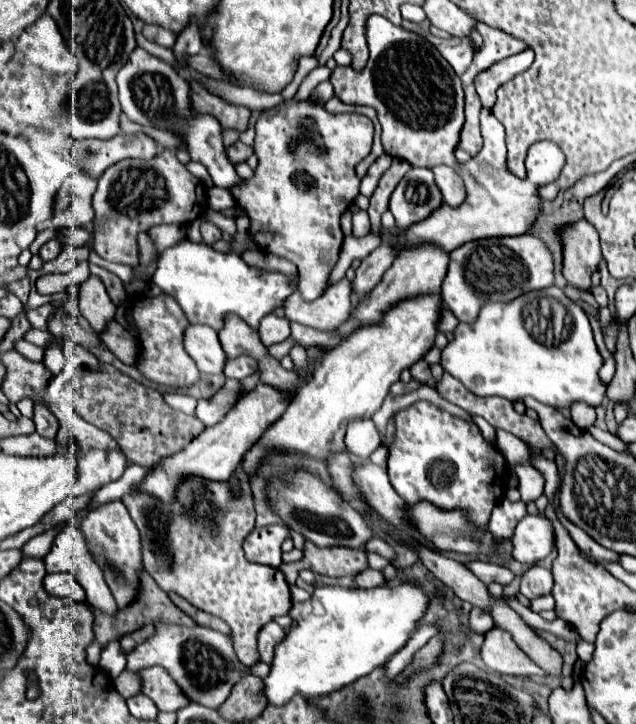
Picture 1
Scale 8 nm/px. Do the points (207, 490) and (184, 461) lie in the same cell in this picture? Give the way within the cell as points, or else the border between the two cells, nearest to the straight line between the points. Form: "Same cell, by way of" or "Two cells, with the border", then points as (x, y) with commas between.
Two cells, with the border (165, 501), (174, 500), (179, 484), (182, 483), (182, 479), (184, 479), (186, 475), (200, 476), (204, 479), (214, 481), (232, 480)

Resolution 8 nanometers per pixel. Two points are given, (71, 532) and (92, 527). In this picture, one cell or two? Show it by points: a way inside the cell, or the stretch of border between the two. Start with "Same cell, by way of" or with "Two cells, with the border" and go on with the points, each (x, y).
Two cells, with the border (80, 522), (84, 539), (87, 539), (88, 542), (88, 551), (91, 551), (95, 562), (104, 572), (105, 582), (117, 603)

